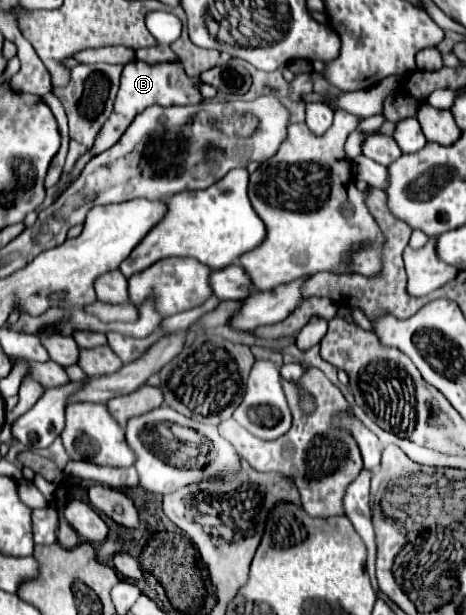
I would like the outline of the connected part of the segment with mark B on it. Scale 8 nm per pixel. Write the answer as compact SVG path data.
M133 60L123 68L123 76L121 76L121 86L117 92L117 100L113 104L113 112L109 116L109 120L101 126L101 132L97 132L97 140L93 142L93 148L87 150L73 166L67 184L57 192L57 196L69 186L73 184L73 180L77 180L77 176L81 174L83 166L95 158L97 154L101 154L103 150L109 150L127 130L127 126L133 122L133 118L143 112L149 106L185 106L185 104L199 104L203 102L203 96L199 92L199 78L189 78L183 70L183 66L179 62L159 62L159 64L147 64L141 60Z

